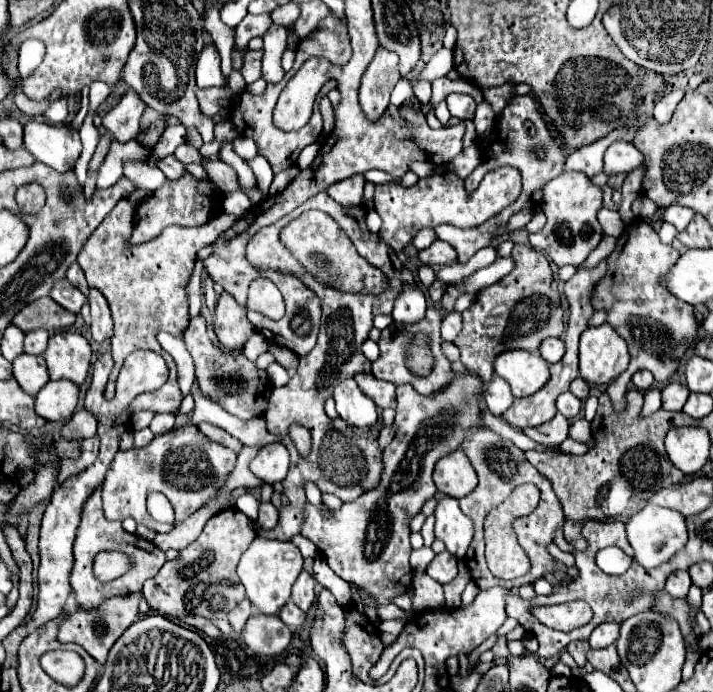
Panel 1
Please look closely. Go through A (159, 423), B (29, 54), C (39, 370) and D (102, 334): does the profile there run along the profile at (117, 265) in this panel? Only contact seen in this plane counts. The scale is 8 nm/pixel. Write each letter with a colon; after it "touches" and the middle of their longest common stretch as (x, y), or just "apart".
A: touches (165, 412)
B: apart
C: apart
D: touches (108, 307)

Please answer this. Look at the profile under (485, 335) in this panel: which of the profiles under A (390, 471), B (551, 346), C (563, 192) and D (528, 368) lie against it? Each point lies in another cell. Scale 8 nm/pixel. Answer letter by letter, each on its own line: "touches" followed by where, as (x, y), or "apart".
A: touches (476, 376)
B: touches (548, 338)
C: touches (539, 251)
D: touches (519, 349)

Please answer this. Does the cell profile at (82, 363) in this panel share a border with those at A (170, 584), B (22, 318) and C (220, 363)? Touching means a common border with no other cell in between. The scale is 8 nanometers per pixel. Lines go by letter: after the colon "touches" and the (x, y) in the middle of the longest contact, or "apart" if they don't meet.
A: apart
B: touches (58, 330)
C: apart

